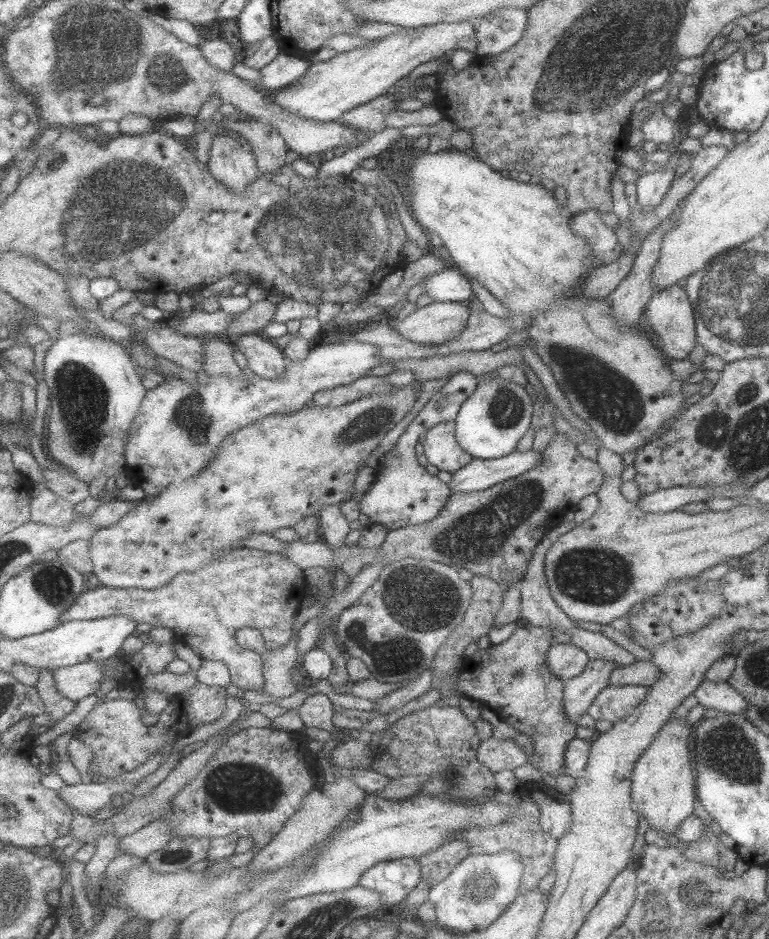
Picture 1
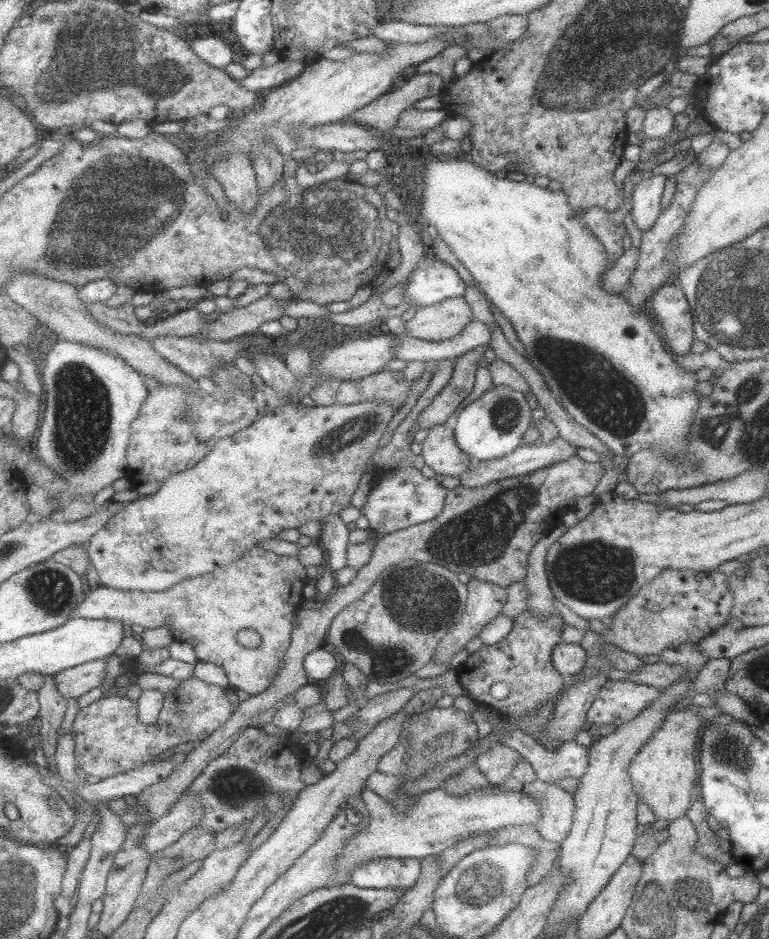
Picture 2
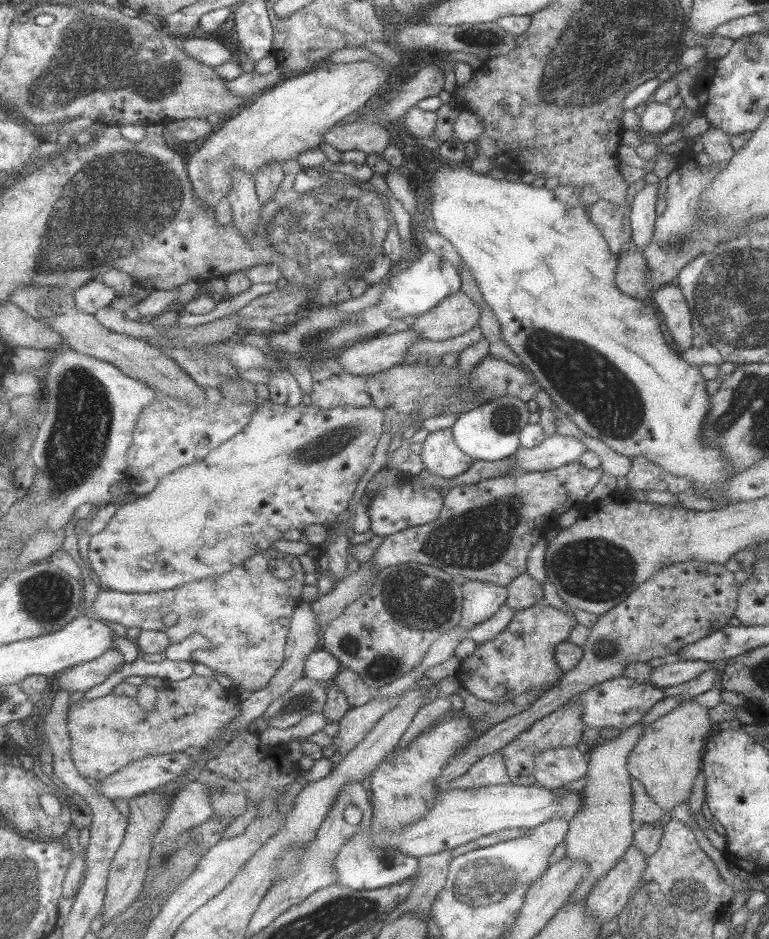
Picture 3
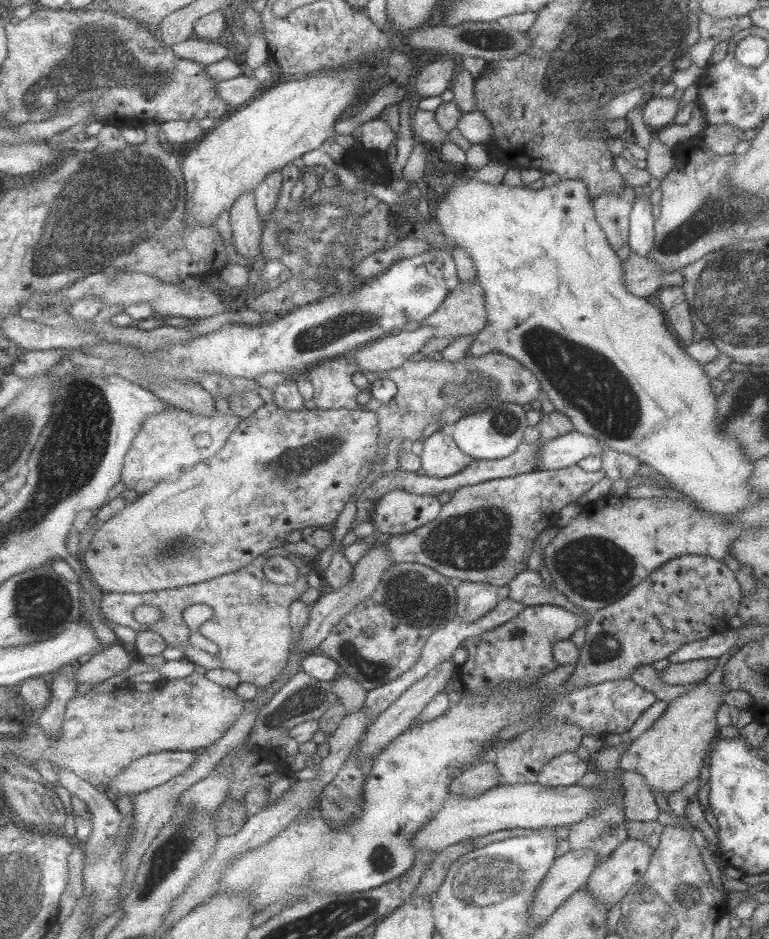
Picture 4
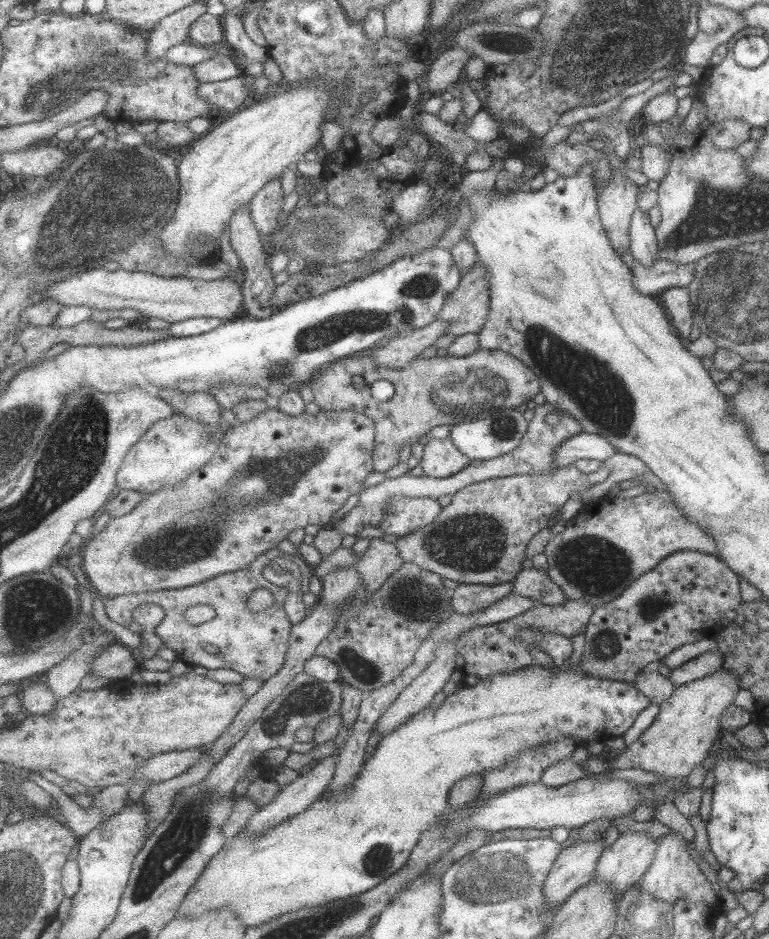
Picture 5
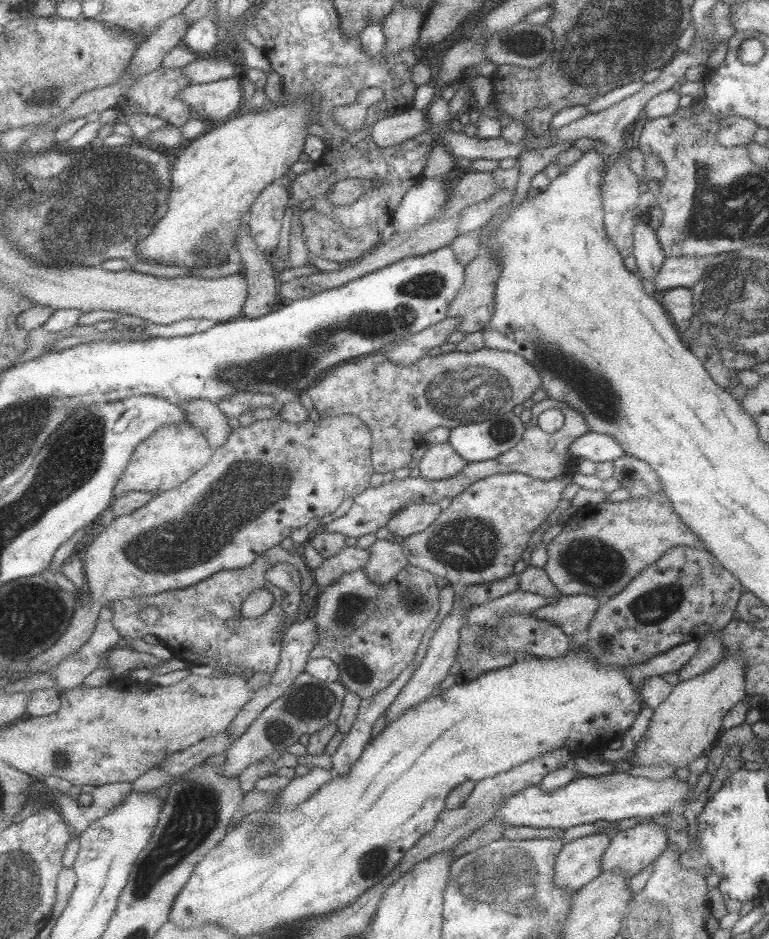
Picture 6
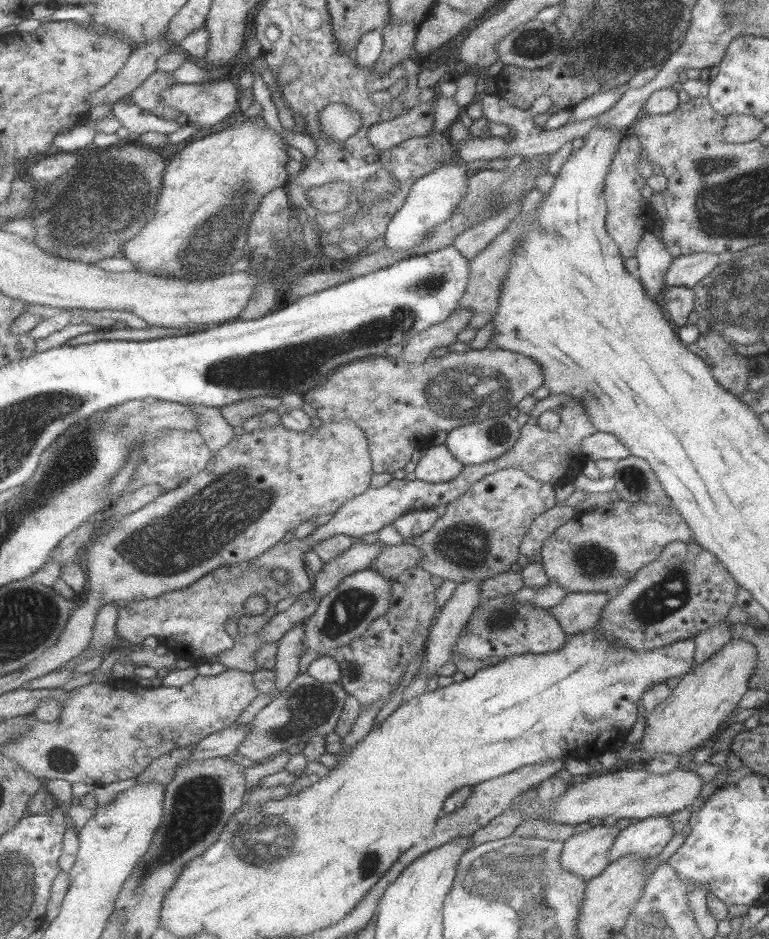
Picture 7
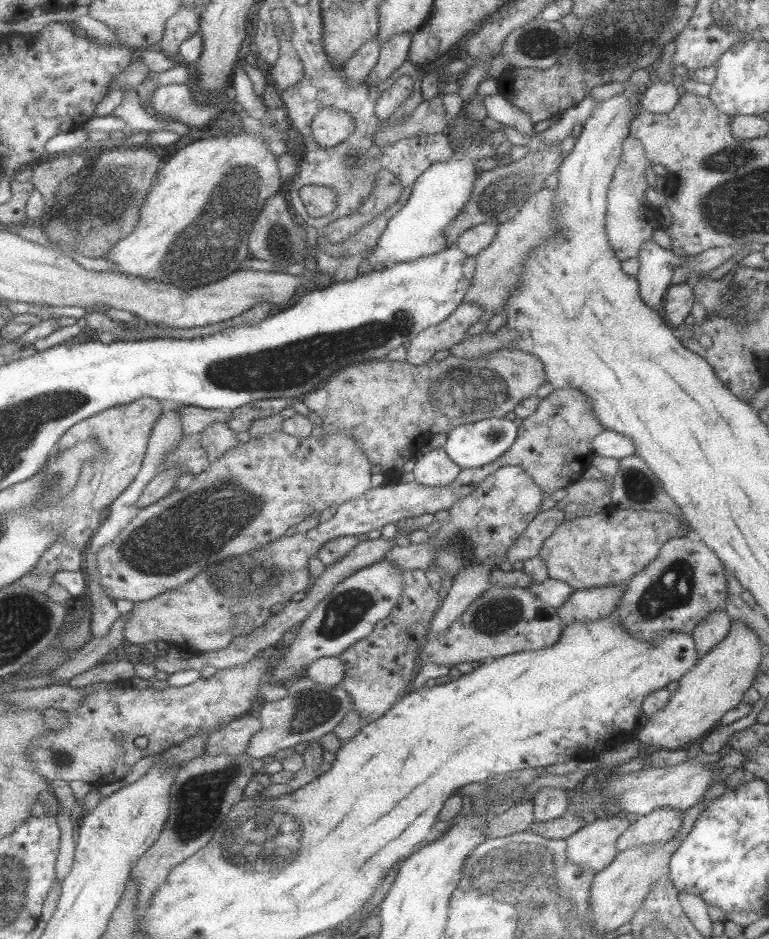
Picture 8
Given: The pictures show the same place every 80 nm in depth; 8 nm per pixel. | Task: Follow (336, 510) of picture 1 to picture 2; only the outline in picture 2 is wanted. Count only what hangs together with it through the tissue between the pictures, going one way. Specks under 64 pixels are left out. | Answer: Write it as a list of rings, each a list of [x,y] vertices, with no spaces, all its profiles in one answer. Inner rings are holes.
[[[334,514],[323,523],[323,532],[320,543],[328,552],[328,560],[332,570],[341,570],[348,566],[348,548],[350,545],[350,534],[347,524]]]

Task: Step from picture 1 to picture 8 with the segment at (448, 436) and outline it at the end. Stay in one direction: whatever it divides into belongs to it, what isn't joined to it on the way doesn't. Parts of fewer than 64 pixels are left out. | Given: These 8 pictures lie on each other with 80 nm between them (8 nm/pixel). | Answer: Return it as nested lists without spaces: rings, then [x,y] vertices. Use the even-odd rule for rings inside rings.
[[[444,447],[423,449],[415,463],[416,481],[427,486],[447,486],[454,483],[462,472],[461,466],[451,460]]]

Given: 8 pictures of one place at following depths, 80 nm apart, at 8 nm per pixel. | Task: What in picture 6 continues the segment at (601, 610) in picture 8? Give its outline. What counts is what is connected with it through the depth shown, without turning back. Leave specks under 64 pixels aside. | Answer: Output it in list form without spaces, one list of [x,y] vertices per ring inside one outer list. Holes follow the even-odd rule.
[[[561,595],[555,602],[538,608],[533,615],[536,619],[545,619],[567,635],[583,632],[590,626],[598,602],[597,597],[589,595]]]

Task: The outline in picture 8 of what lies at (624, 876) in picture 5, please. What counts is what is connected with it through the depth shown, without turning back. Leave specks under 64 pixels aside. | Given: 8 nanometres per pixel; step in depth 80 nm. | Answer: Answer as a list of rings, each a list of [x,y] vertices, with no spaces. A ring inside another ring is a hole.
[[[673,807],[654,808],[646,815],[633,817],[629,826],[623,831],[616,842],[616,851],[621,852],[641,843],[650,845],[661,844],[676,836],[683,811]]]

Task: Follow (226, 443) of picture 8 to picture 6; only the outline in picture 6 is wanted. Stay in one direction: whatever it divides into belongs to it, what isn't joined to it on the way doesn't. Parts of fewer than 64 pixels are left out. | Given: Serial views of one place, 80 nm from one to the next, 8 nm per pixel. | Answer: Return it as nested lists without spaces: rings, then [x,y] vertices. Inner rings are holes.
[[[199,399],[181,404],[181,408],[186,412],[188,421],[203,430],[213,448],[217,450],[229,441],[233,428],[219,404]]]

